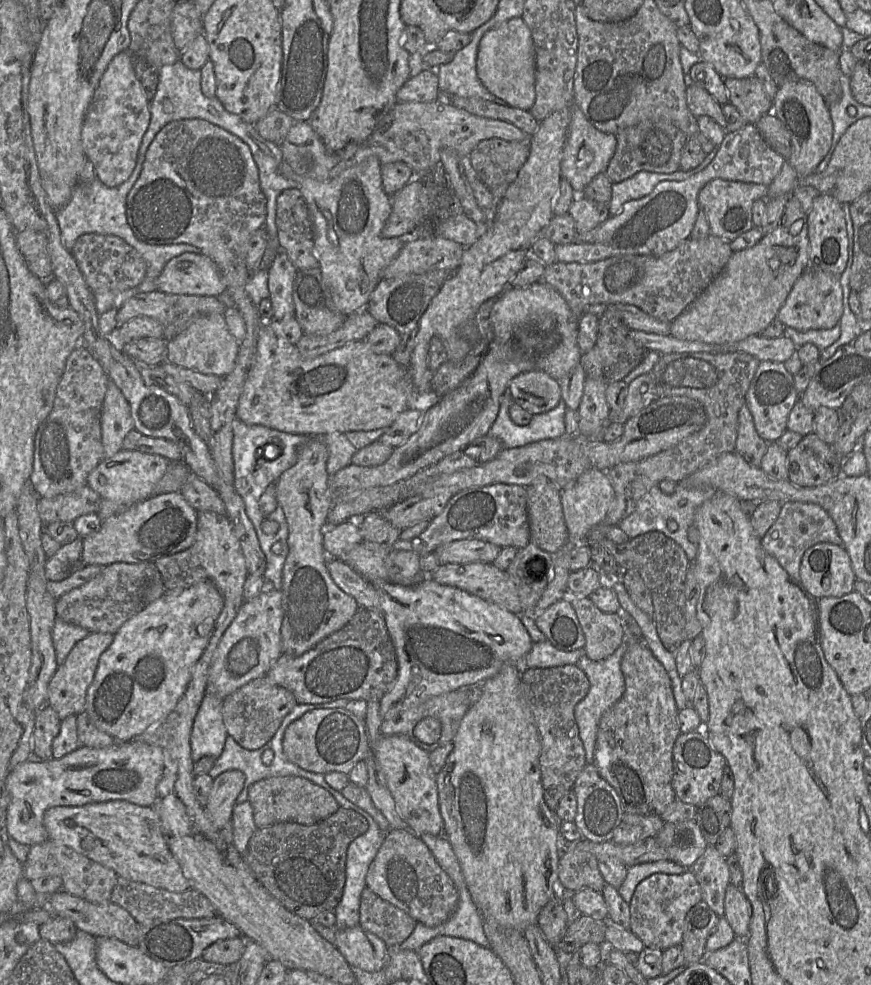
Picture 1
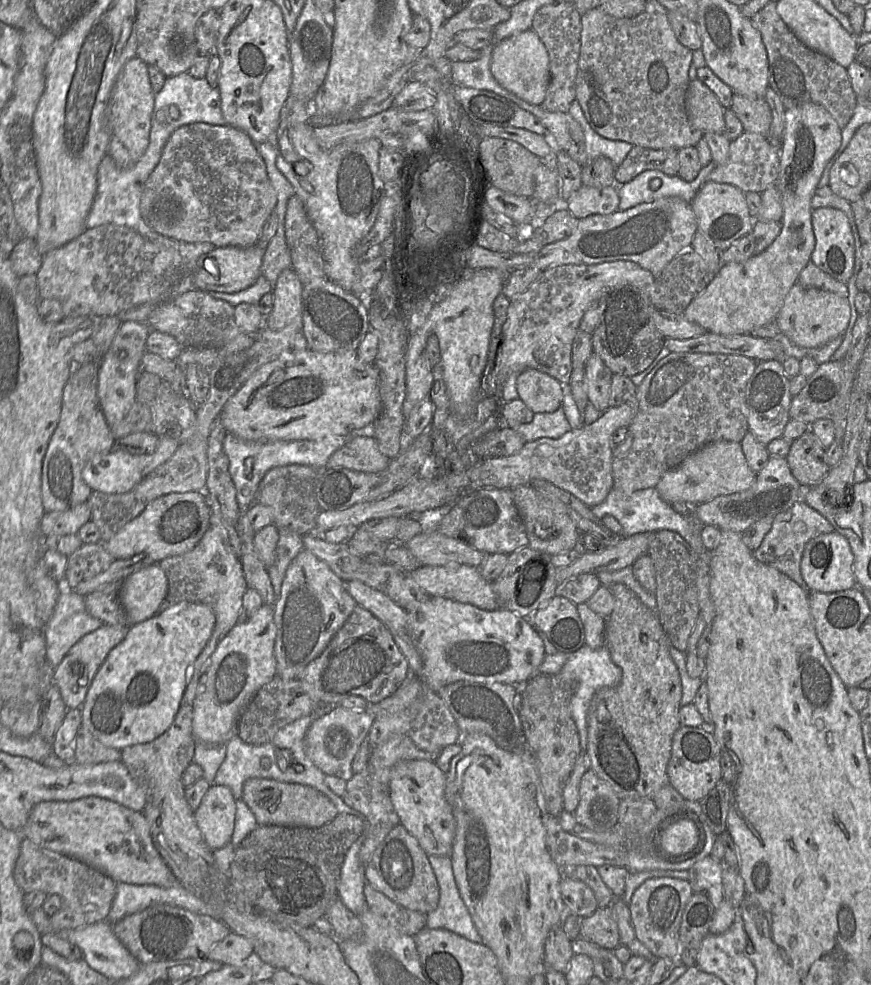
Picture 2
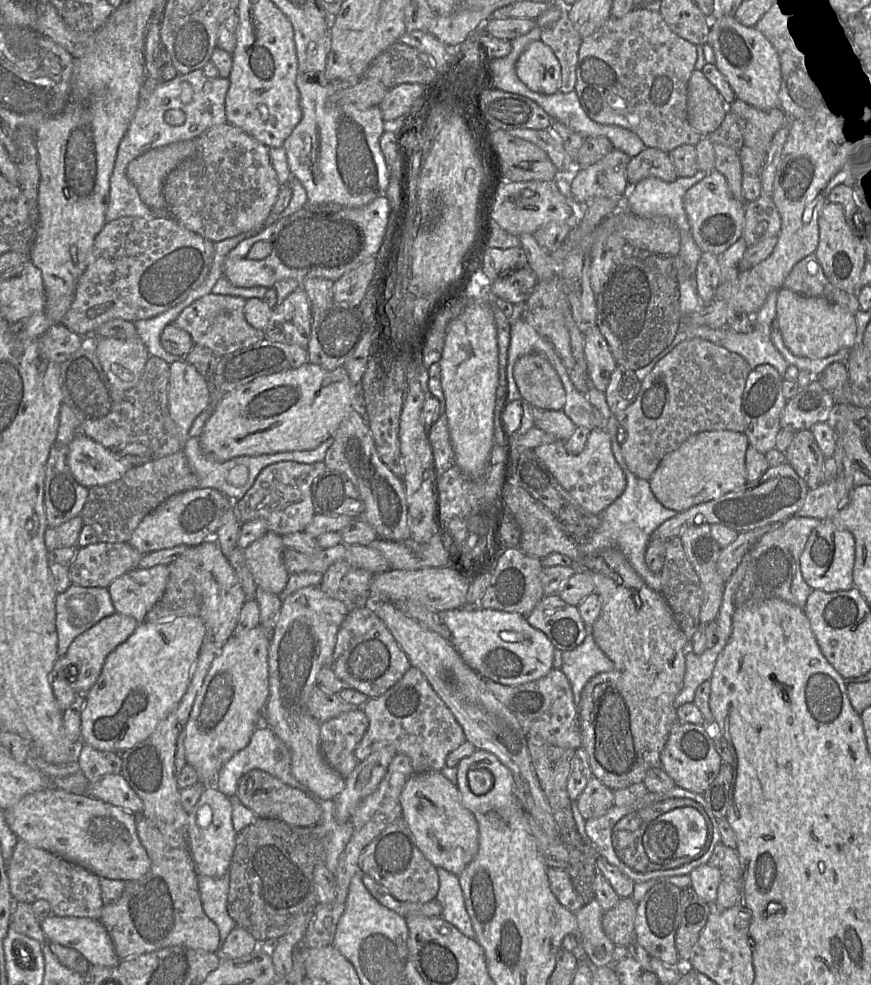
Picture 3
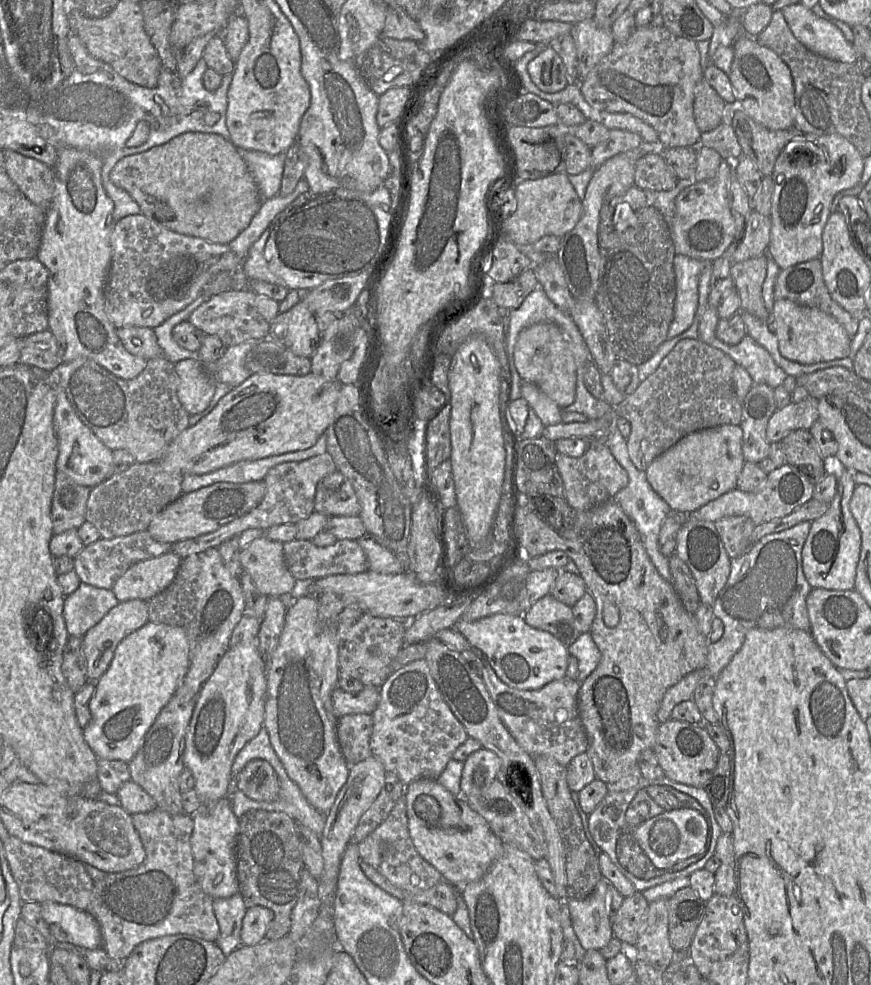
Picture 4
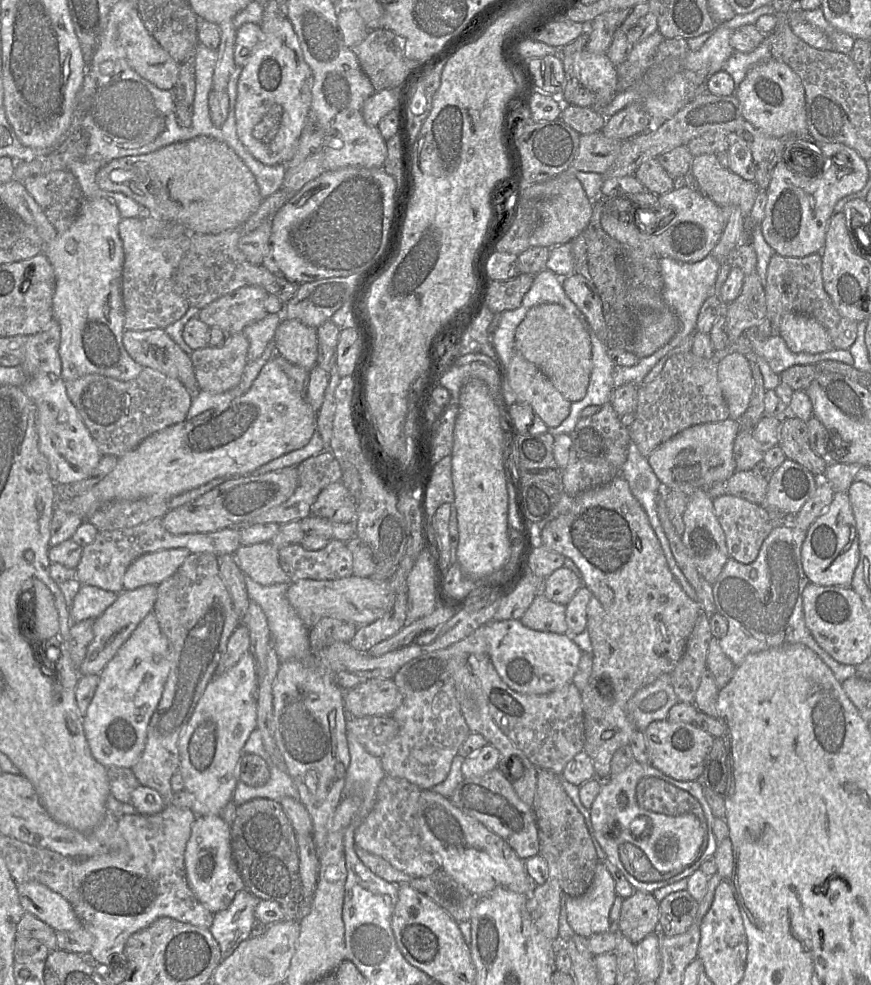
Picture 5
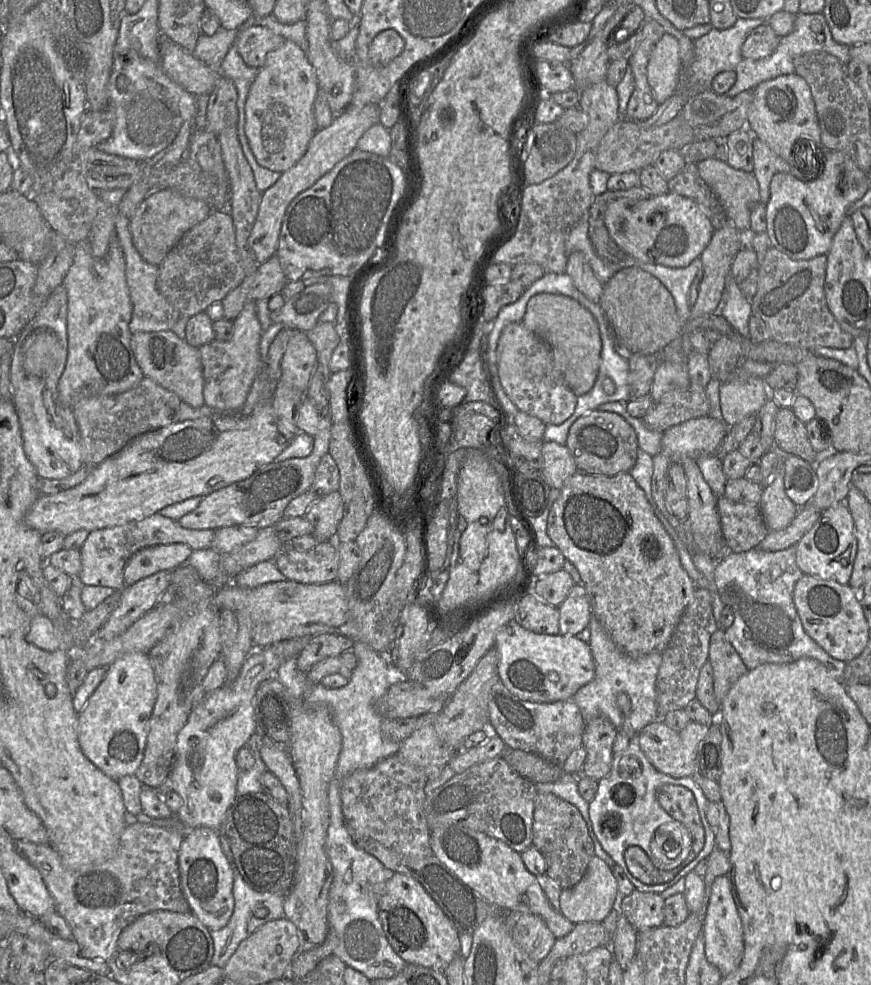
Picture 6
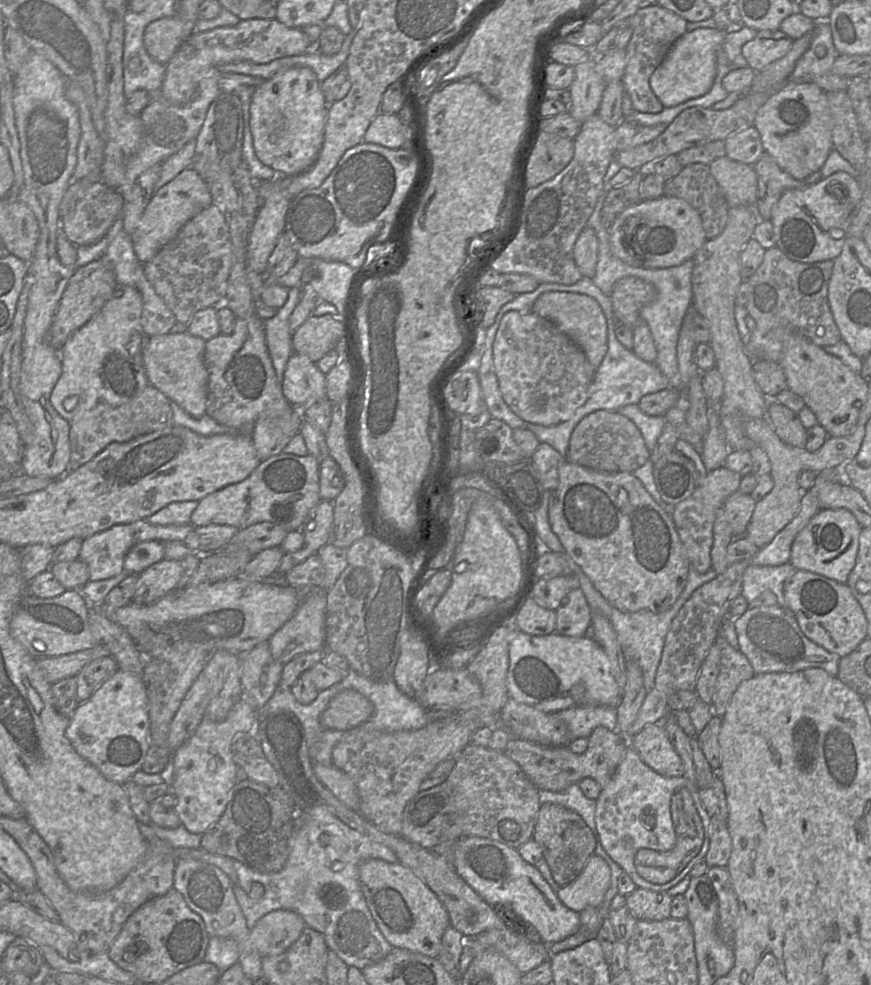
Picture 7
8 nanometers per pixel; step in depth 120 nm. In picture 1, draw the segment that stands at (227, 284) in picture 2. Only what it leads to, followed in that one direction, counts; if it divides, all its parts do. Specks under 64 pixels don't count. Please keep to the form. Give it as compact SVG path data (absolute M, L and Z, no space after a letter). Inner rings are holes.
M183 253L171 259L156 282L157 291L174 295L218 297L227 290L216 264L201 253Z

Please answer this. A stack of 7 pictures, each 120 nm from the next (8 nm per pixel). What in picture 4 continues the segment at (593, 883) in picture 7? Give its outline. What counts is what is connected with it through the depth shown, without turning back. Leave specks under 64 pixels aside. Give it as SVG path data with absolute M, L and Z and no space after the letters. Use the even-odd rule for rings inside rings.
M602 876L595 890L586 899L567 899L573 929L585 951L599 951L613 937L611 915L607 912L609 884Z

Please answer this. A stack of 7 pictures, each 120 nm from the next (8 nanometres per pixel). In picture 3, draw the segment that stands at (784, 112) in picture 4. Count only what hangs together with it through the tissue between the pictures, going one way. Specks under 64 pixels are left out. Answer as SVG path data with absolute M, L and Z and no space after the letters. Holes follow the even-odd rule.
M725 16L711 21L708 43L715 54L715 65L732 87L736 99L763 111L779 108L781 66L776 51L760 31L742 25L734 16Z

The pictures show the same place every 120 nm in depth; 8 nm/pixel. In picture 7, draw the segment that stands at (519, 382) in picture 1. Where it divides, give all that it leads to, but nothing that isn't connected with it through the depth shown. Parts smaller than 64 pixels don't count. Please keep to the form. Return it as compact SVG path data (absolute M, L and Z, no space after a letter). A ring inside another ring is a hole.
M549 291L541 294L532 306L533 313L551 321L585 354L597 370L607 352L607 321L599 303L584 294Z

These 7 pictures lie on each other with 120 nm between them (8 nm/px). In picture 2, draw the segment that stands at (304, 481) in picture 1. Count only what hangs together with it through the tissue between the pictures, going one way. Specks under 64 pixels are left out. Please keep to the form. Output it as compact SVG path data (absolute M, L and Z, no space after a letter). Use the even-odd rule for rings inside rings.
M302 549L289 564L280 596L273 605L276 625L276 675L286 680L299 678L304 668L323 652L356 605L344 580L339 578L327 563L307 549Z

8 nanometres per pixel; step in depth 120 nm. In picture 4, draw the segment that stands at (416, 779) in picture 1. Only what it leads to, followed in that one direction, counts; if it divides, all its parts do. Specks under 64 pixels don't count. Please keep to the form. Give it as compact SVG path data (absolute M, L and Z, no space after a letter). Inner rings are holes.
M421 778L404 791L409 833L418 853L433 865L449 883L459 890L482 878L501 856L504 843L488 822L437 779Z

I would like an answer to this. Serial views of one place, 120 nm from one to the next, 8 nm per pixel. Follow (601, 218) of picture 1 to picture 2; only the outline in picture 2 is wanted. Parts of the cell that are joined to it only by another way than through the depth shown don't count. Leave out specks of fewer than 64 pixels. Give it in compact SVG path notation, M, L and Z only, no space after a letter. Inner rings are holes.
M617 185L604 188L581 186L568 200L568 211L582 219L593 214L609 215L618 210L620 196Z

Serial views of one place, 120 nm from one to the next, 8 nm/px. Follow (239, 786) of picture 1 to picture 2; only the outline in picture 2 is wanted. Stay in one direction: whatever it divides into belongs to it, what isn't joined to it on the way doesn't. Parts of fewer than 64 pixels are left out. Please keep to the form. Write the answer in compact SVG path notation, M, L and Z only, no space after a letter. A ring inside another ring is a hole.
M211 784L194 811L196 824L213 851L231 841L236 814L235 802L229 787Z

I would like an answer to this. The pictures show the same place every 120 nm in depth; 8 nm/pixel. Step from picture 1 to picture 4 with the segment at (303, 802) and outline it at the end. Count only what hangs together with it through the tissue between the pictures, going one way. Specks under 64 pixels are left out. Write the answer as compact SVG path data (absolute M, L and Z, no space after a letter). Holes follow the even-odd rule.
M253 759L239 772L235 789L256 801L274 801L279 796L280 783L275 770L266 760Z

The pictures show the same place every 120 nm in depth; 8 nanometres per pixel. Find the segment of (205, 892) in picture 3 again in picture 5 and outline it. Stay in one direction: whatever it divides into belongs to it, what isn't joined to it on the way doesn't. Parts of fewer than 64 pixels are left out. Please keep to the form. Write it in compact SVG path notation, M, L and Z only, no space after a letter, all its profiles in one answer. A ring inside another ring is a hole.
M242 889L235 894L228 908L213 914L209 930L220 946L222 960L251 936L257 921L255 908L260 900L248 889Z

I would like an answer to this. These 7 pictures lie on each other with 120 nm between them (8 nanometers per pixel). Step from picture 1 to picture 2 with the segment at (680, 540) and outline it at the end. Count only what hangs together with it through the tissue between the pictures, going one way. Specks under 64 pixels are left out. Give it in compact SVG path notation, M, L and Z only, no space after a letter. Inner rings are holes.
M613 487L606 500L591 508L593 514L602 519L604 516L614 517L621 525L622 537L631 537L638 533L670 530L681 535L695 554L707 551L703 547L701 530L705 526L695 515L684 516L673 509L671 504L663 500L655 487L642 489L627 495L618 487Z

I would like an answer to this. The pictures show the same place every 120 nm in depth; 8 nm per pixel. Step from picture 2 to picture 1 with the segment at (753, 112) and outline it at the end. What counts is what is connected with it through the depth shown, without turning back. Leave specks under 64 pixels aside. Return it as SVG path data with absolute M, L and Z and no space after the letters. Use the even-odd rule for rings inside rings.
M726 78L724 85L728 91L729 103L731 103L748 122L756 122L764 115L772 112L772 100L766 94L758 78Z

